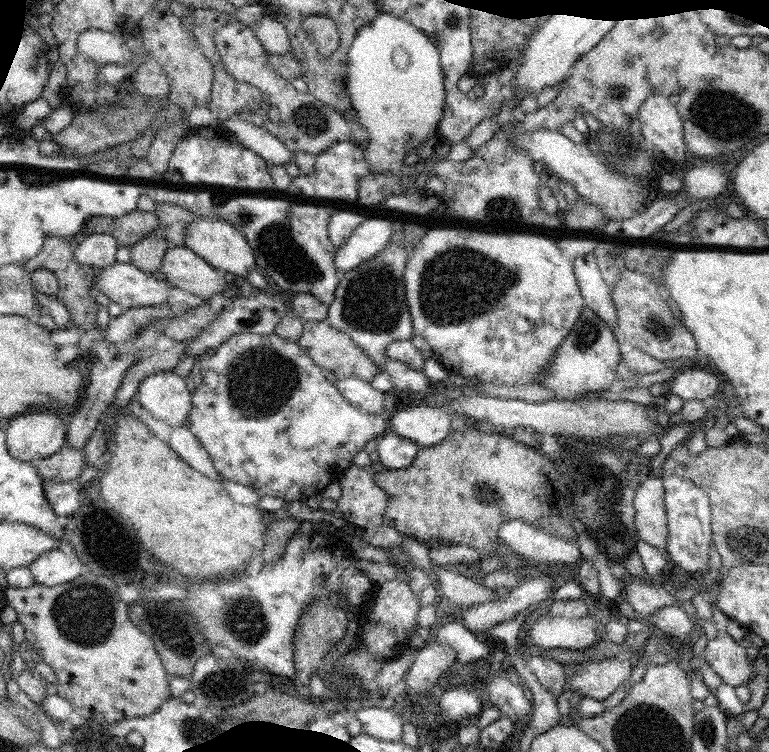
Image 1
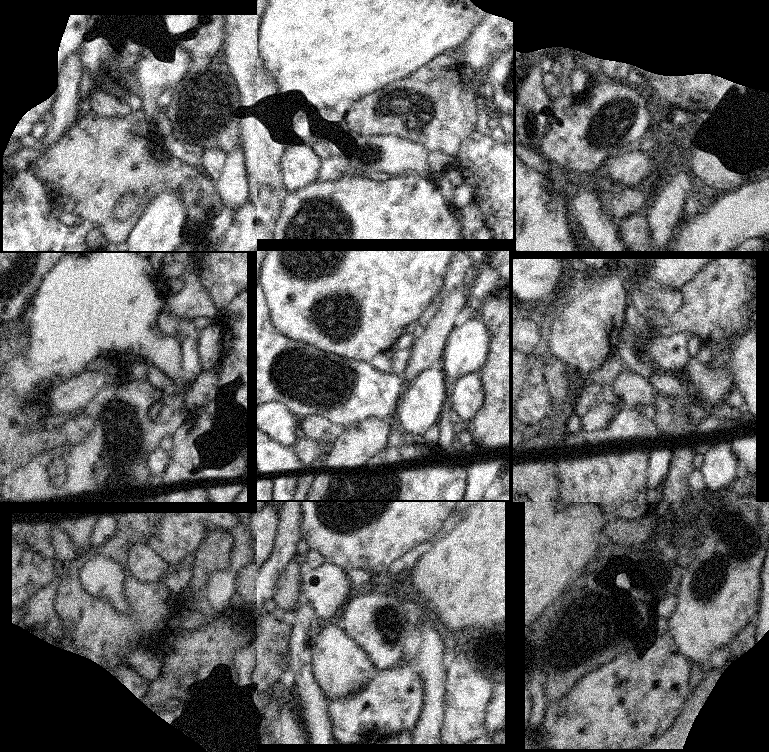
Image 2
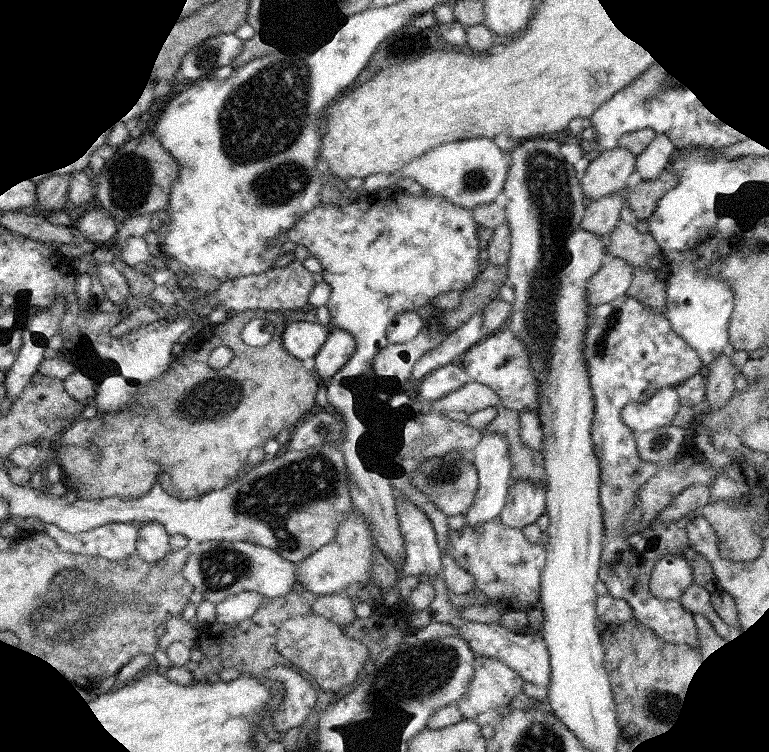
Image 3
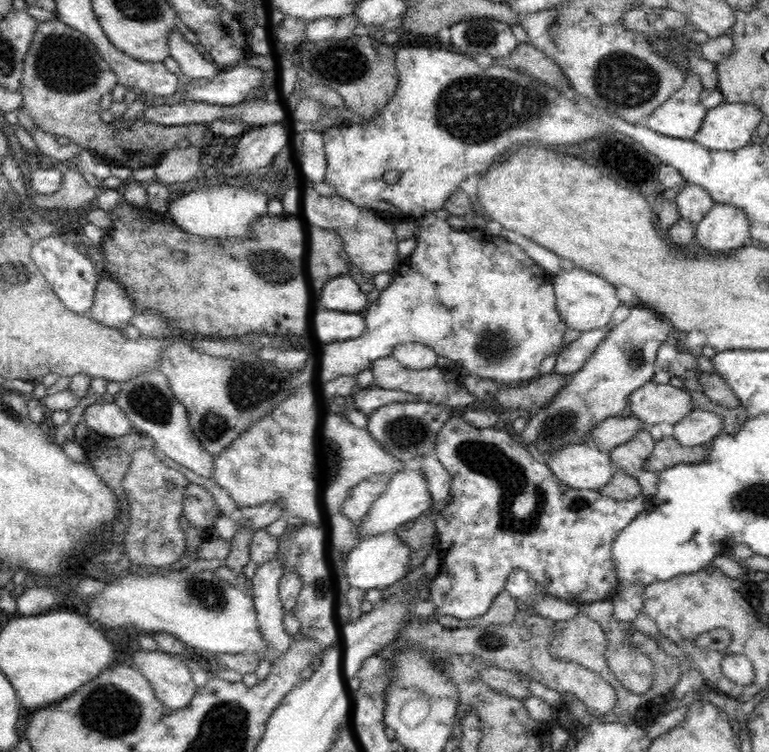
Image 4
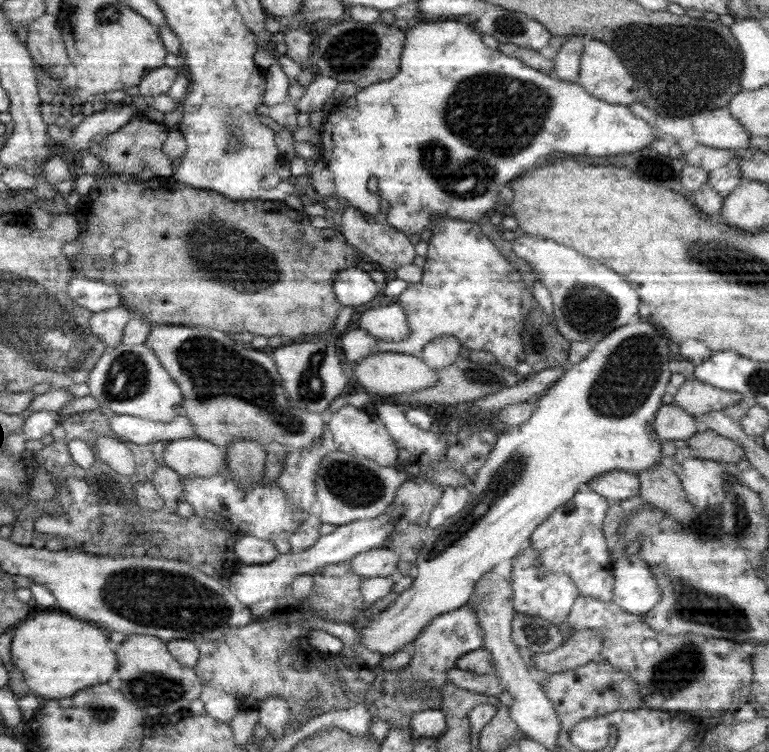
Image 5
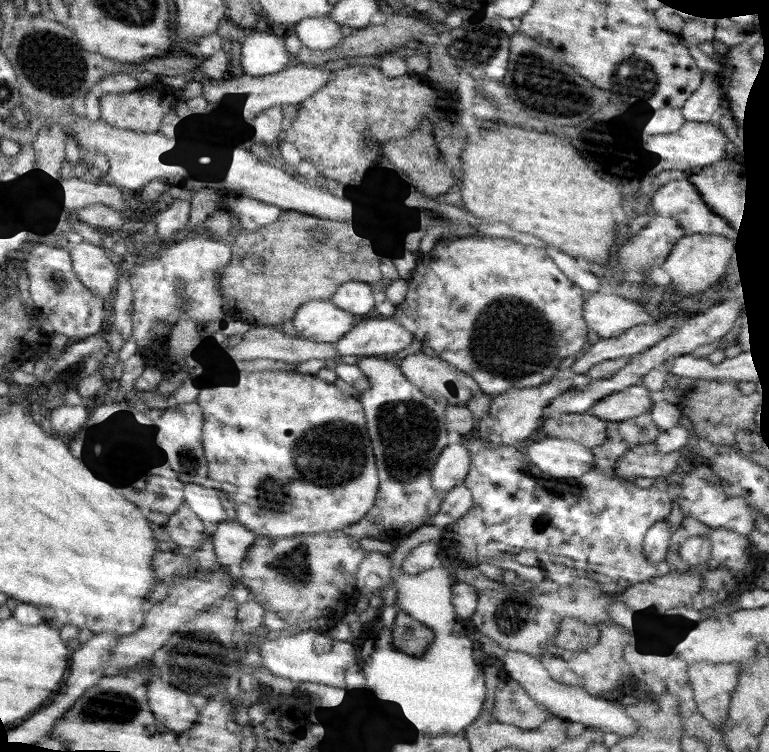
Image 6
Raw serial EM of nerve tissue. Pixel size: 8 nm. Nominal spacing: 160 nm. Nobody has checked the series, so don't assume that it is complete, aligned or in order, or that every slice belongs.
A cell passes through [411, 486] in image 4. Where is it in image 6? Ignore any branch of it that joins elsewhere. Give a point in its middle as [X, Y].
[451, 468]

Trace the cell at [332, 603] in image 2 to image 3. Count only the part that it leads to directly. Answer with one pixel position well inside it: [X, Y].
[473, 173]

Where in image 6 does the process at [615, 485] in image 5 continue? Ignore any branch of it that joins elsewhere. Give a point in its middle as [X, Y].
[563, 459]

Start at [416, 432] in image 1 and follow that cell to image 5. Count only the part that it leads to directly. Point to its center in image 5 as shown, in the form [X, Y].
[389, 323]

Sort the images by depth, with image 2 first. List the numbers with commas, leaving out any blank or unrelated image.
2, 6, 1, 4, 3, 5

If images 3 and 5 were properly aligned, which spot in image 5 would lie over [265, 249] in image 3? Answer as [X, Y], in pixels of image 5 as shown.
[397, 202]

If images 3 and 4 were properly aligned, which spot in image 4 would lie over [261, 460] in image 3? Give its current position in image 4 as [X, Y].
[256, 341]

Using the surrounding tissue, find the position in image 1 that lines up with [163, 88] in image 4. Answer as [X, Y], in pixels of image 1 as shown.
[558, 700]

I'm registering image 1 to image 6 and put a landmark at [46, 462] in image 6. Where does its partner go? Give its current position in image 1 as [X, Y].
[734, 346]

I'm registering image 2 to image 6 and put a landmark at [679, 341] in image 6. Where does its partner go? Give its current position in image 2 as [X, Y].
[284, 636]

